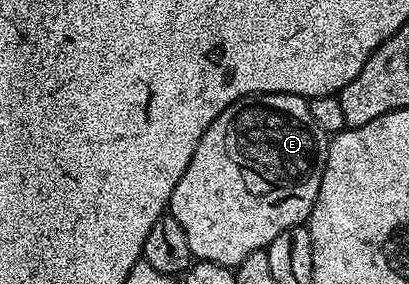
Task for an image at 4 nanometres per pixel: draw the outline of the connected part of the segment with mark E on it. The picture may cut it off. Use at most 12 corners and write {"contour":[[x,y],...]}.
{"contour":[[250,94],[171,192],[198,262],[306,225],[330,141],[297,94]]}

